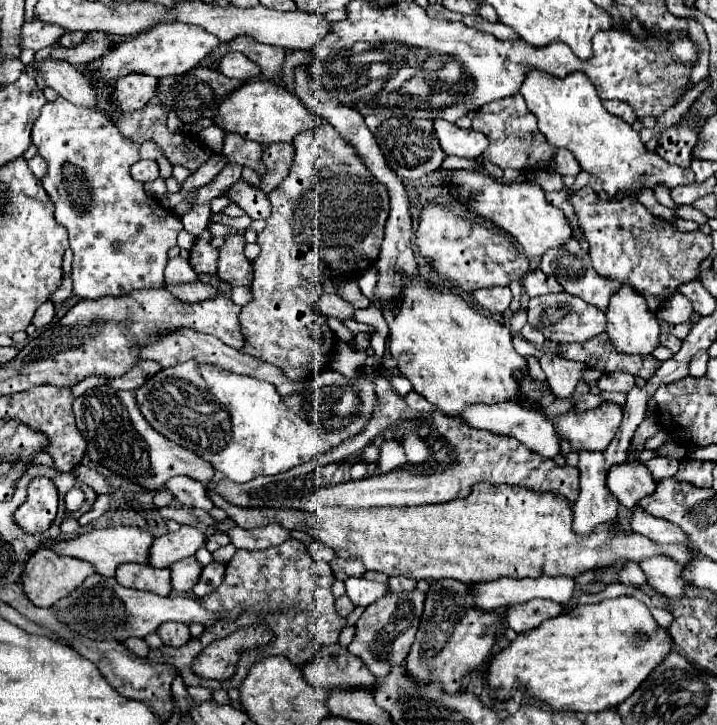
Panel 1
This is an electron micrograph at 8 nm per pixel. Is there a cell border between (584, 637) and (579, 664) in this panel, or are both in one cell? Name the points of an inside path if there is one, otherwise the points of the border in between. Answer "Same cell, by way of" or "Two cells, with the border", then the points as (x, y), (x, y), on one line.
Same cell, by way of (577, 654)

